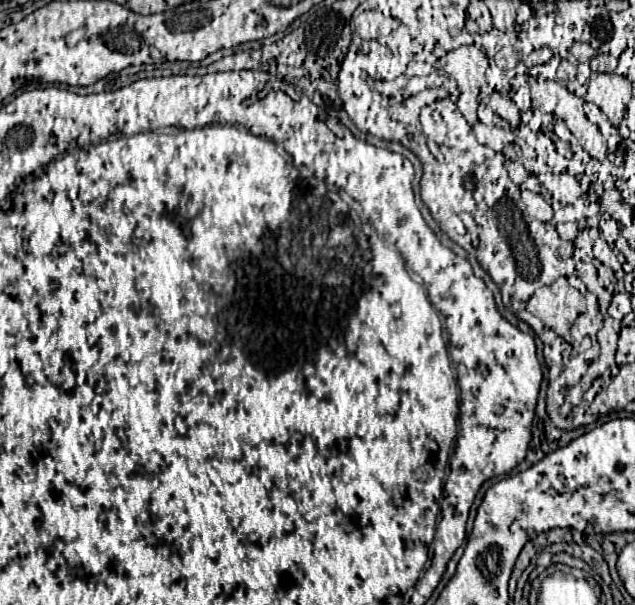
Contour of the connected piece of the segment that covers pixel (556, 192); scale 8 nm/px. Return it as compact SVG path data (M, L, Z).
M545 173L541 180L545 180L545 188L551 192L553 199L561 204L571 204L580 197L579 192L583 194L579 181L566 173L555 176Z

